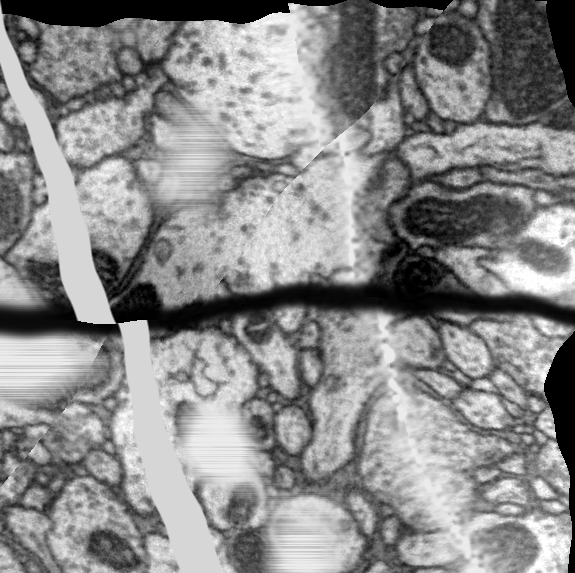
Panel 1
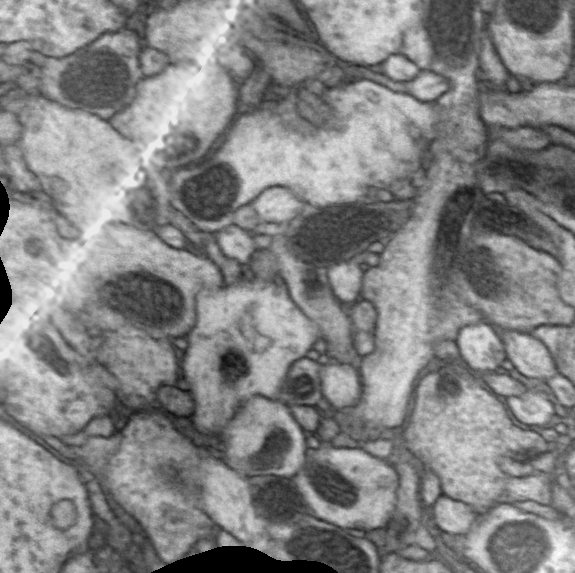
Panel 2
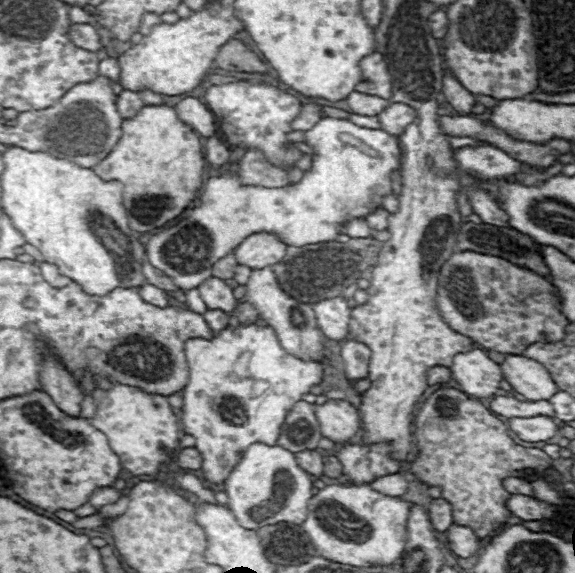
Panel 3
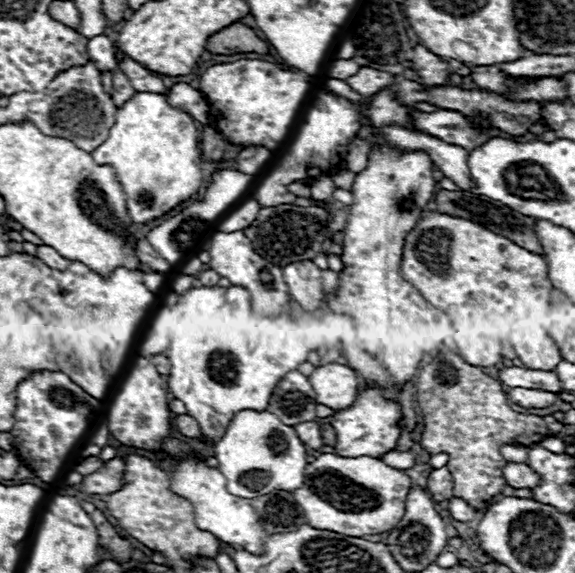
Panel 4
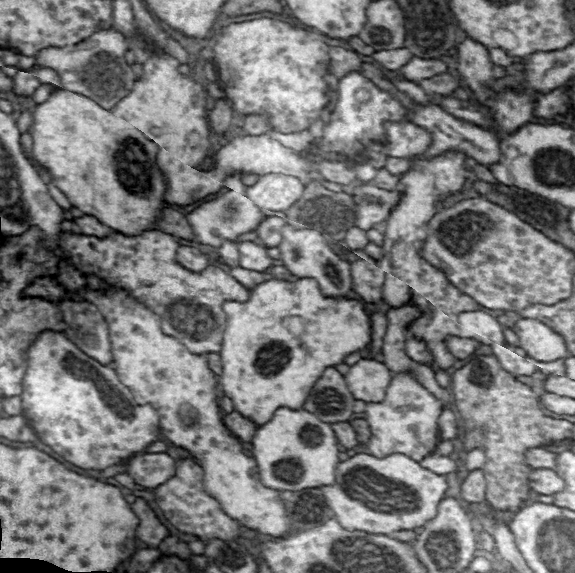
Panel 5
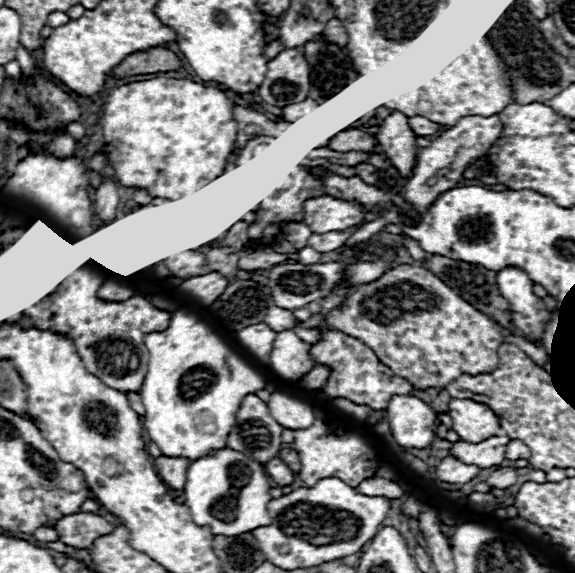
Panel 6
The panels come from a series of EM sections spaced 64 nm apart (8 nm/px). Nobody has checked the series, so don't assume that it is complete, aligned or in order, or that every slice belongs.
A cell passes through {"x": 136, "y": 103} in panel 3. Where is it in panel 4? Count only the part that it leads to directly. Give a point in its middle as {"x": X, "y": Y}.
{"x": 123, "y": 90}

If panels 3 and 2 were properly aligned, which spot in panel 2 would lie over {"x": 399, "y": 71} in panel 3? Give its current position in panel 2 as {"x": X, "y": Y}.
{"x": 439, "y": 40}

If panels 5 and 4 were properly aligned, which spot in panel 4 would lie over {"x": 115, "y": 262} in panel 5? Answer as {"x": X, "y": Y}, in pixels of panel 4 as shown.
{"x": 78, "y": 291}

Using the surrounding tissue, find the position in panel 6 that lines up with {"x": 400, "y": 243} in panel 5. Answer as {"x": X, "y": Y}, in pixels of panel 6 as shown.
{"x": 329, "y": 321}

